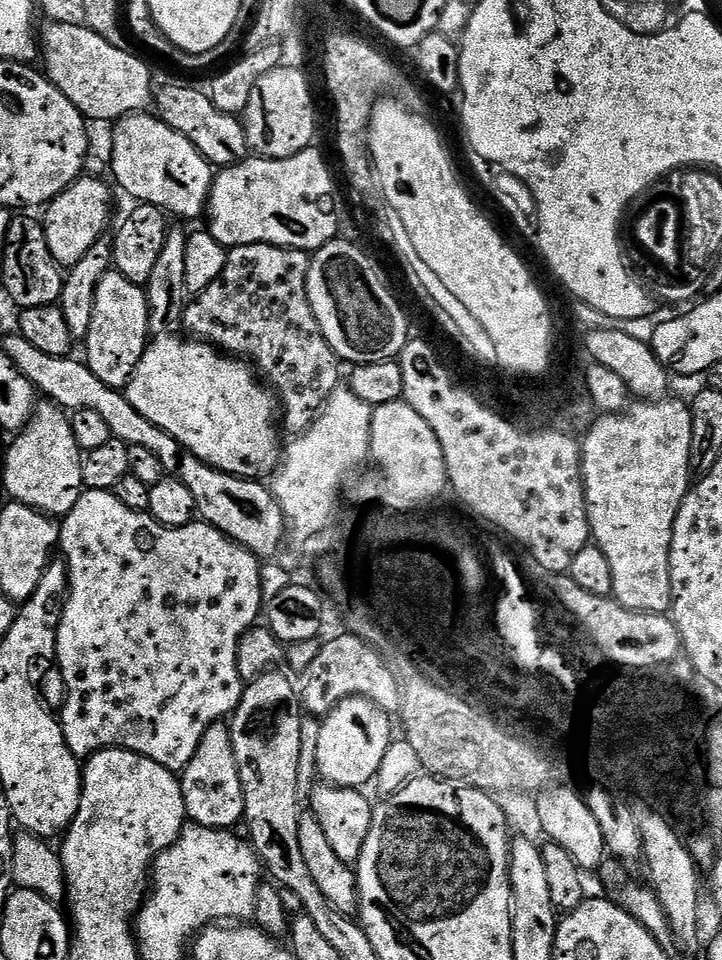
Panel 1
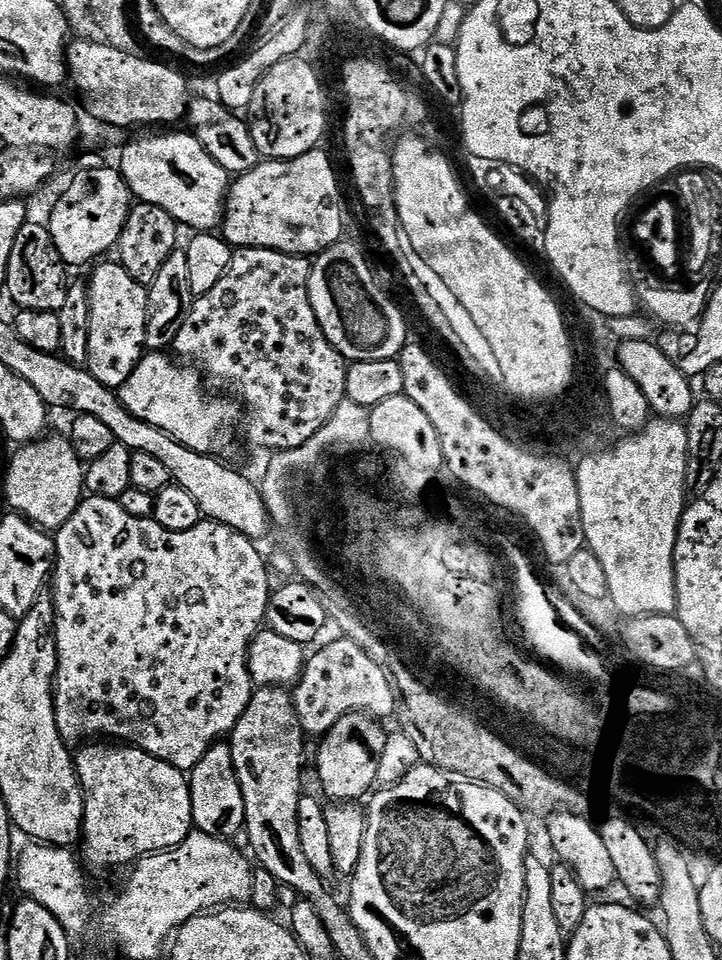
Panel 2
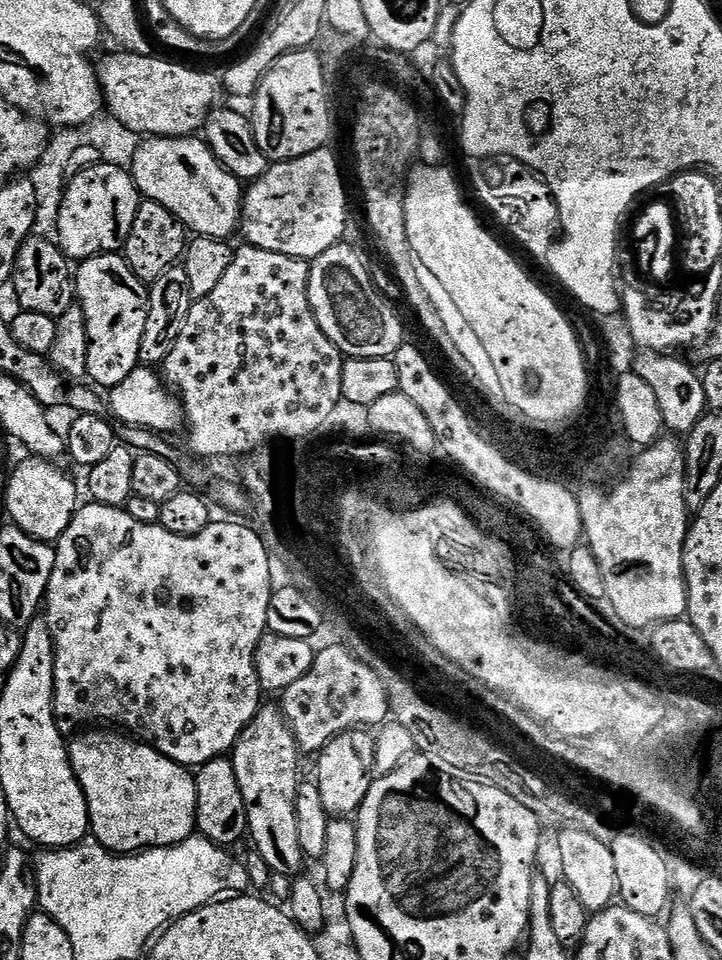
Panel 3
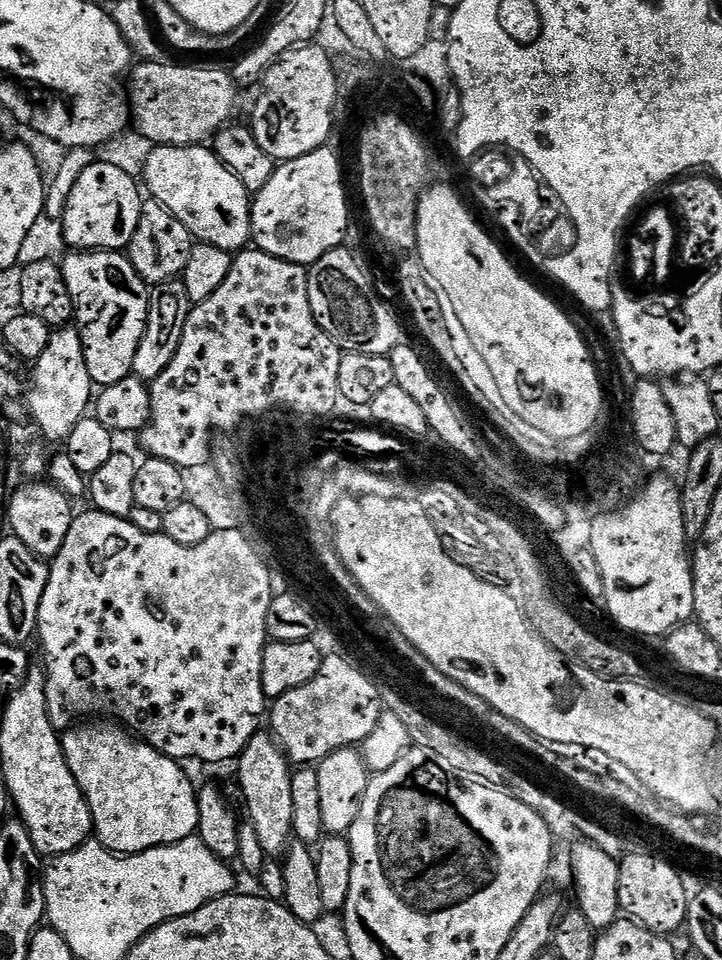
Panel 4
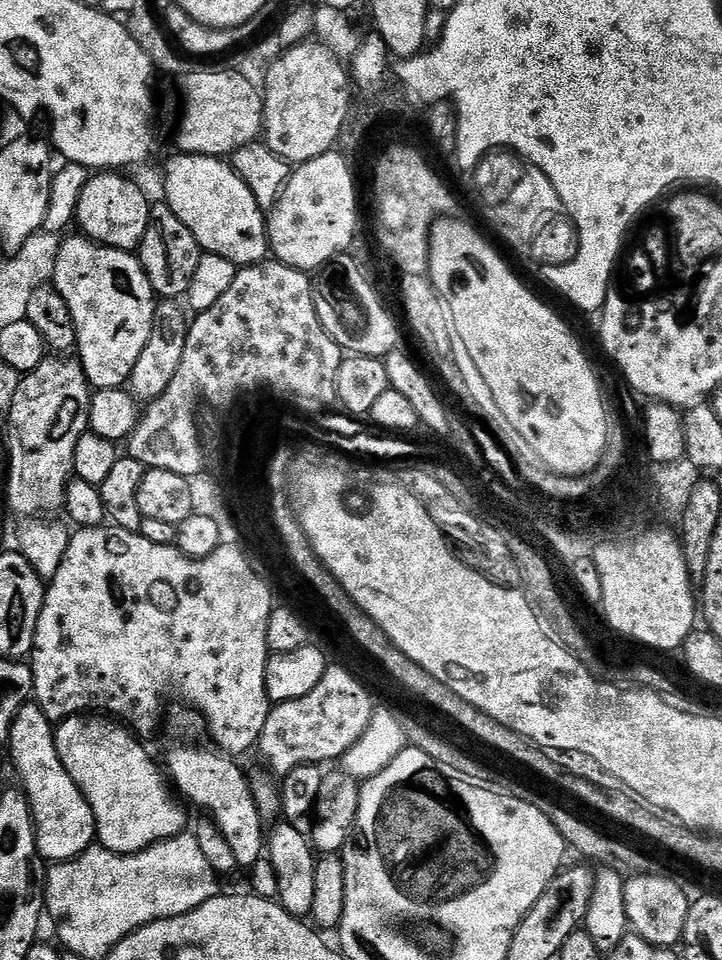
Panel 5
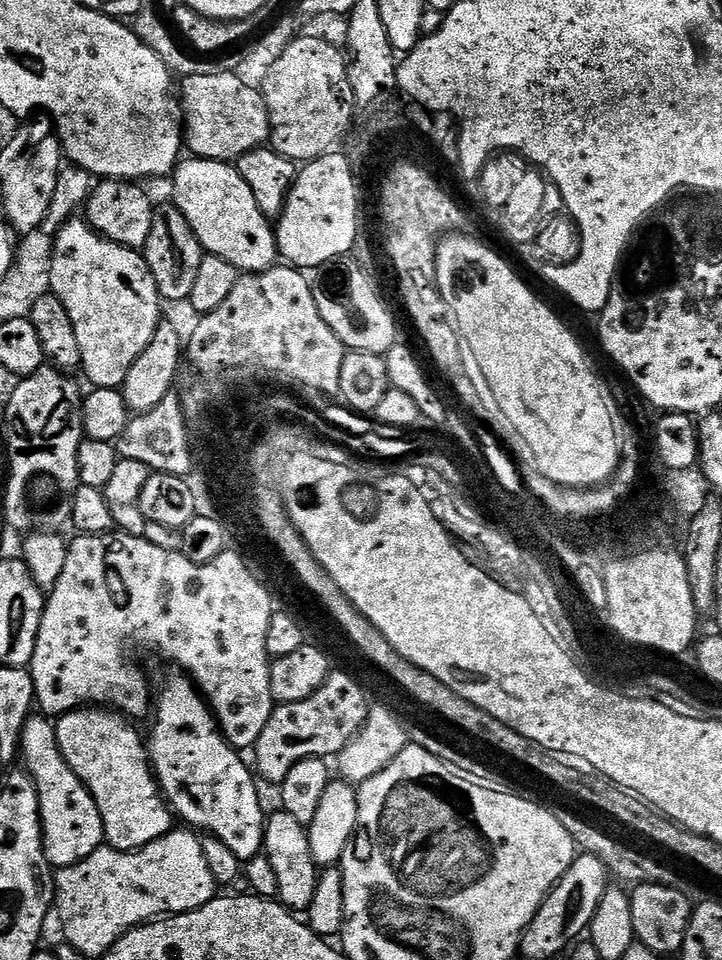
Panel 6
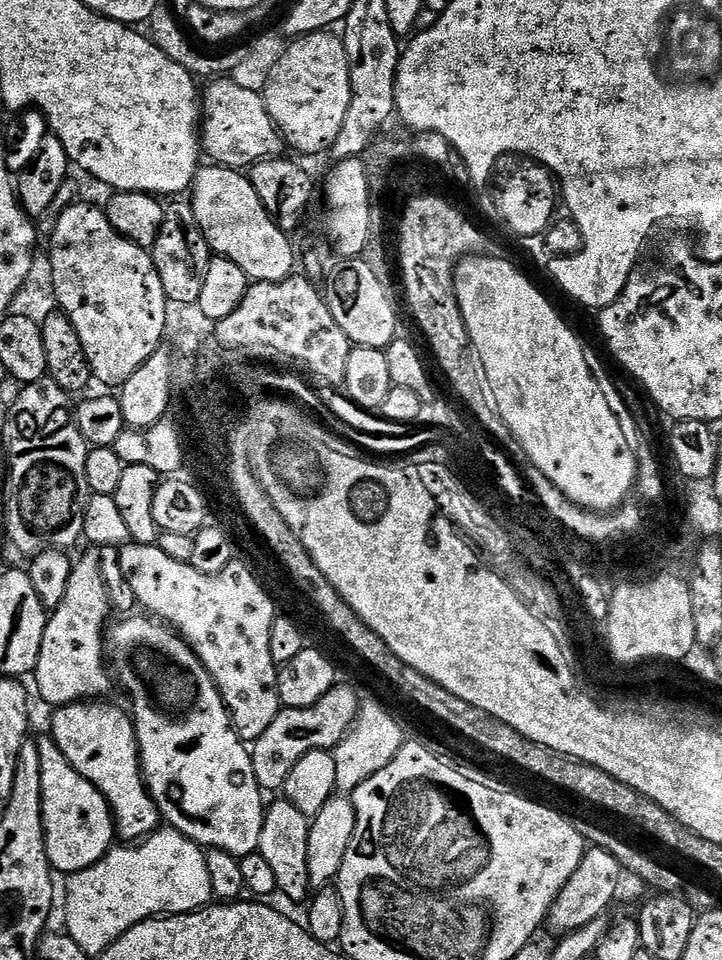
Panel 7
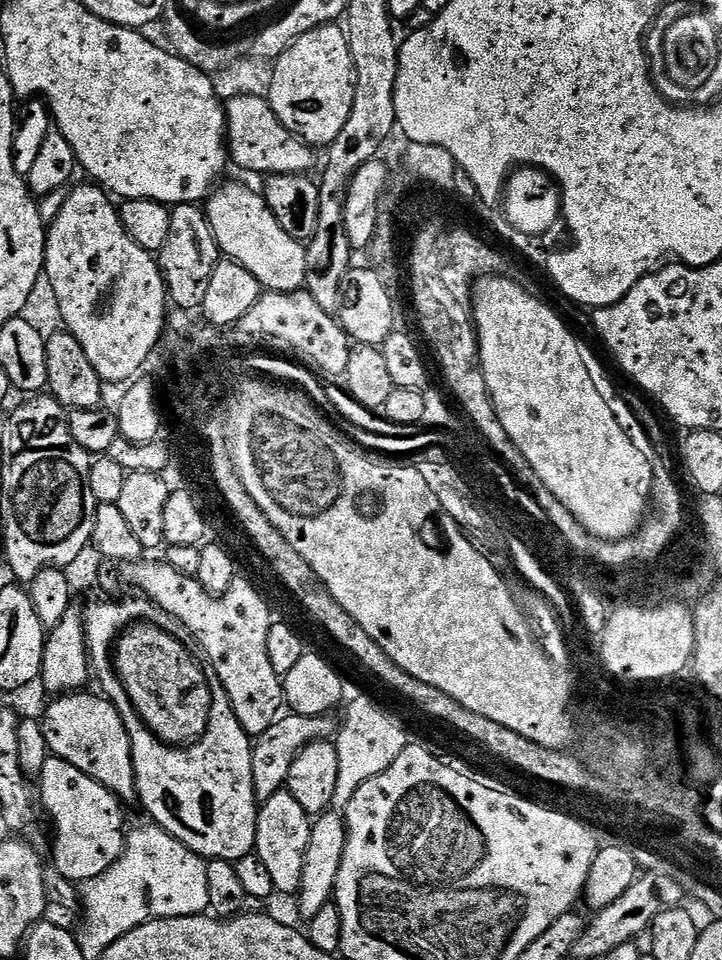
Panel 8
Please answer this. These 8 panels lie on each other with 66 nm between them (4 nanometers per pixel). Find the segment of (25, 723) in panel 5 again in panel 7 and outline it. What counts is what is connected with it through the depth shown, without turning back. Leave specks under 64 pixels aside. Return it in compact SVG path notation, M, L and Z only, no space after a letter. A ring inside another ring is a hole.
M51 738L41 739L40 761L42 762L42 818L44 819L44 849L48 852L48 863L52 865L57 873L71 874L78 870L86 870L94 866L114 847L117 839L116 826L112 822L112 811L106 802L106 798L94 785L86 782L74 766L62 754L62 750Z

